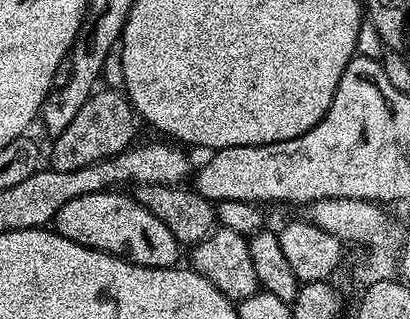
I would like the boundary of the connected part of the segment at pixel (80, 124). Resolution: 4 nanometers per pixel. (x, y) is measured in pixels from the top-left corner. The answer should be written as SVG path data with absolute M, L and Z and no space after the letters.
M100 87L91 93L89 102L81 106L77 118L73 118L73 122L69 122L69 126L65 126L65 130L54 137L50 167L56 172L81 170L81 166L89 166L93 162L121 154L136 143L135 120L137 113L122 91Z

